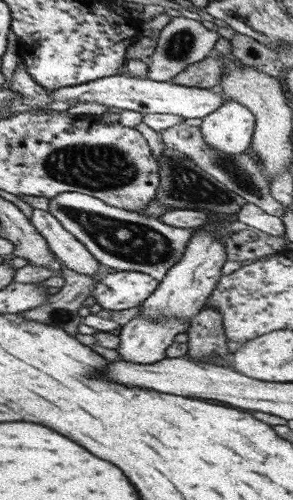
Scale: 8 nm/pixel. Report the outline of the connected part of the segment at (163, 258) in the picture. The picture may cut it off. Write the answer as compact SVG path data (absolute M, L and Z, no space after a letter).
M64 191L48 198L47 211L100 265L116 271L146 273L157 282L163 279L167 269L181 259L193 235L192 228L170 226L159 219L111 207L96 197L73 191Z

